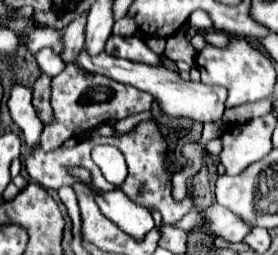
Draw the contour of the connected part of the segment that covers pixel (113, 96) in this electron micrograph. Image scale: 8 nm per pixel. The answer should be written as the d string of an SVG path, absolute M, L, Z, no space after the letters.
M67 64L65 70L59 76L55 76L51 82L51 106L53 106L55 120L51 122L51 126L43 130L41 148L55 150L65 140L85 134L109 118L123 120L131 114L149 110L151 104L153 104L153 96L149 96L147 92L141 92L133 86L119 84L99 74L87 74L83 70L77 70L75 64Z

